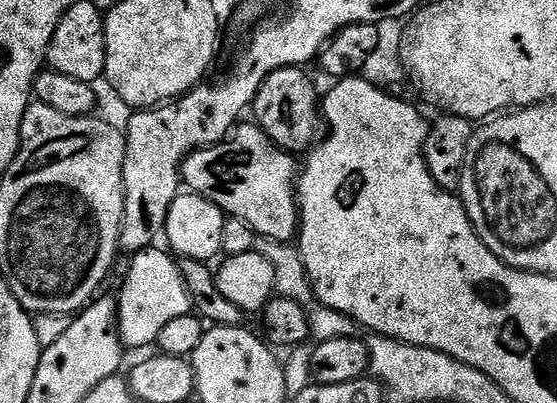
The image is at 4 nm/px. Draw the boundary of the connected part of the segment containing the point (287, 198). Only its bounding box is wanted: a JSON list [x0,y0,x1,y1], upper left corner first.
[180,121,300,243]

